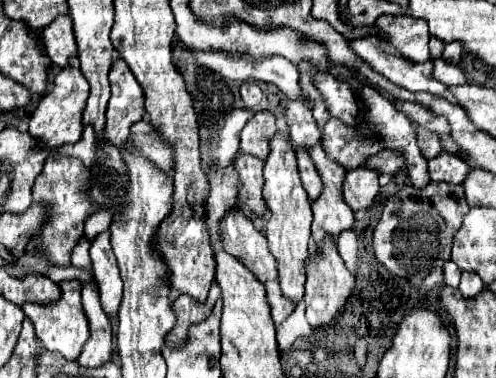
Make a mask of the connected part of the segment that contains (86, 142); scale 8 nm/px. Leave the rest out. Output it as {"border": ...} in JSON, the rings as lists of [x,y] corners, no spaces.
{"border":[[[85,126],[81,140],[74,144],[67,144],[63,148],[59,148],[61,154],[69,154],[69,156],[77,156],[85,162],[87,168],[91,168],[93,160],[95,160],[95,148],[96,148],[95,131],[92,126]]]}

